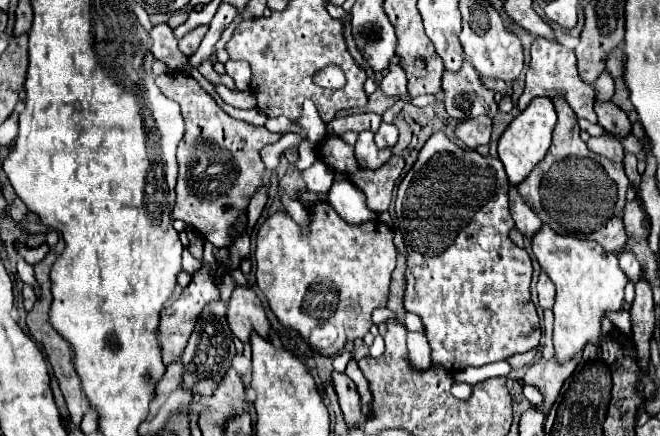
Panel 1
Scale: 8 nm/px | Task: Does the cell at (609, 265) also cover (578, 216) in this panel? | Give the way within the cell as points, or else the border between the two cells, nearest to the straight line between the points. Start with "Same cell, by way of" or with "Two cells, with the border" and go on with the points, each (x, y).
Two cells, with the border (543, 224), (548, 224), (557, 234), (598, 242), (607, 252), (618, 255)

